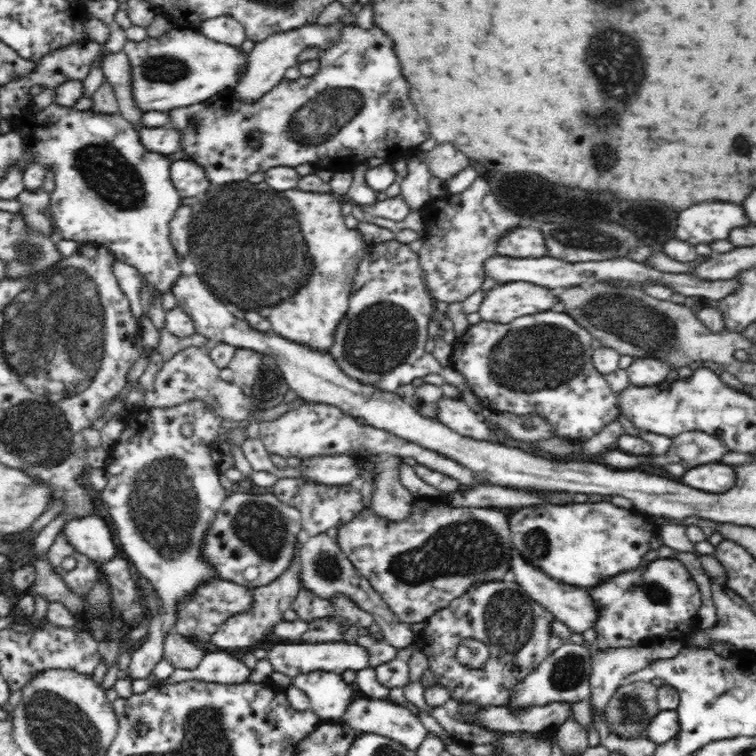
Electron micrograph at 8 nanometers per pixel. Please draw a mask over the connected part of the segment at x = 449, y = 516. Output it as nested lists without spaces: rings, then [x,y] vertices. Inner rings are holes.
[[[441,499],[430,500],[416,500],[412,515],[408,516],[407,520],[401,522],[392,522],[382,519],[382,517],[374,514],[374,510],[371,508],[363,509],[360,514],[356,514],[356,517],[350,522],[343,524],[339,528],[338,536],[336,540],[340,549],[343,550],[346,557],[350,560],[350,563],[366,578],[372,585],[372,588],[384,599],[384,602],[389,606],[392,612],[398,615],[400,621],[403,624],[412,625],[415,622],[424,622],[431,614],[434,614],[438,609],[446,608],[452,599],[459,597],[460,594],[464,593],[464,590],[468,590],[468,586],[472,583],[477,582],[506,582],[512,580],[509,571],[509,559],[512,554],[513,541],[512,532],[509,528],[509,523],[507,522],[508,516],[499,512],[499,510],[494,510],[494,508],[476,508],[476,507],[453,507],[448,506]]]

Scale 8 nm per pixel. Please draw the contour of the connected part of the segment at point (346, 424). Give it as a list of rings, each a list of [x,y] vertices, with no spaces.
[[[302,402],[293,409],[285,411],[276,420],[258,422],[258,426],[259,436],[257,443],[266,448],[270,455],[276,453],[284,458],[296,456],[296,458],[302,460],[316,455],[355,454],[360,449],[366,449],[366,451],[370,451],[372,455],[380,459],[383,452],[388,452],[388,456],[395,455],[402,458],[411,456],[418,463],[459,480],[462,487],[478,485],[476,474],[472,473],[472,470],[462,465],[462,463],[454,461],[452,457],[446,457],[446,455],[438,453],[438,451],[400,438],[387,430],[378,429],[370,425],[361,425],[353,416],[329,404]]]

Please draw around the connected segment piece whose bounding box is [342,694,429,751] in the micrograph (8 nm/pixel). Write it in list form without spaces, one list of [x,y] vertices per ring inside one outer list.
[[[357,694],[346,707],[342,715],[342,722],[352,726],[358,732],[372,731],[392,738],[410,750],[416,751],[429,733],[422,725],[417,715],[413,714],[408,707],[382,699],[372,699],[368,696]]]

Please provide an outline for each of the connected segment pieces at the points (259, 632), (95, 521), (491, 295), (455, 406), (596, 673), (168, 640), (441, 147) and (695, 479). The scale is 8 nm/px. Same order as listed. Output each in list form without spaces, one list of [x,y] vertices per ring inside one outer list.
[[[305,535],[299,536],[294,548],[294,558],[288,566],[288,570],[284,574],[280,574],[276,580],[270,582],[270,584],[262,585],[252,589],[252,609],[246,610],[244,613],[236,614],[228,618],[219,630],[213,635],[211,639],[212,645],[218,647],[218,651],[234,652],[238,649],[255,648],[257,642],[262,640],[263,636],[283,620],[283,614],[285,610],[290,608],[292,602],[296,598],[296,595],[301,589],[301,561],[300,561],[300,549],[305,542]]]
[[[96,515],[70,520],[59,537],[98,565],[122,555],[114,546],[108,524]]]
[[[518,281],[491,288],[477,312],[483,321],[508,324],[515,318],[548,309],[564,312],[563,306],[557,302],[557,291]]]
[[[442,397],[437,400],[437,418],[452,430],[461,435],[468,435],[476,439],[486,439],[492,443],[500,442],[492,433],[488,424],[480,414],[471,410],[462,399]]]
[[[666,639],[656,645],[637,646],[625,648],[608,648],[600,650],[592,646],[590,655],[592,655],[592,670],[590,672],[590,688],[589,704],[591,704],[595,716],[605,714],[604,708],[608,706],[608,702],[612,698],[614,691],[618,688],[618,684],[629,674],[634,674],[642,668],[646,668],[652,660],[656,658],[673,658],[676,652],[680,650],[680,642],[677,639]]]
[[[172,632],[164,638],[163,658],[176,669],[195,669],[204,655],[189,638],[180,634]]]
[[[437,144],[433,150],[425,153],[425,156],[430,174],[443,182],[470,164],[470,158],[464,152],[456,150],[452,144]]]
[[[722,462],[706,463],[686,469],[685,474],[677,480],[686,486],[694,487],[703,492],[722,494],[735,482],[735,472],[733,472],[732,466],[725,465]]]

